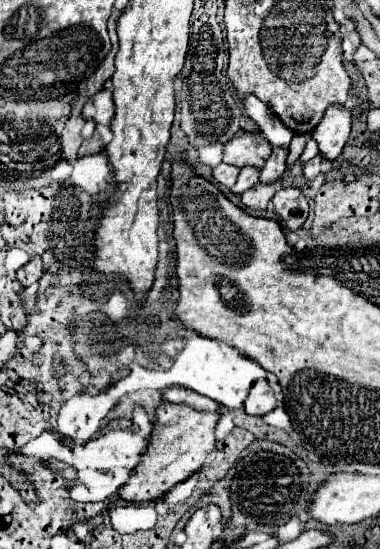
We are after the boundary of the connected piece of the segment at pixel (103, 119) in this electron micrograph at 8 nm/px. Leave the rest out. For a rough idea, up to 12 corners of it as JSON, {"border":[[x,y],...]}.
{"border":[[99,90],[83,106],[83,118],[109,124],[115,104],[109,90]]}

